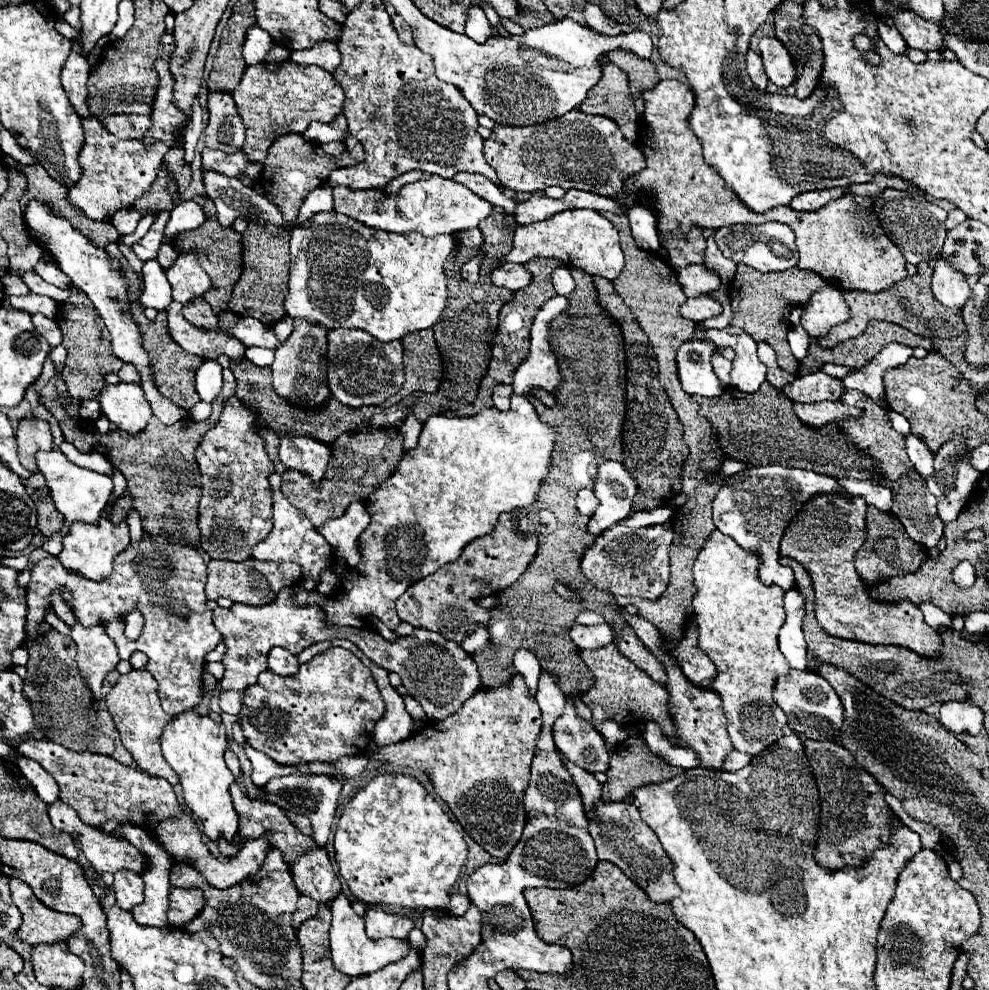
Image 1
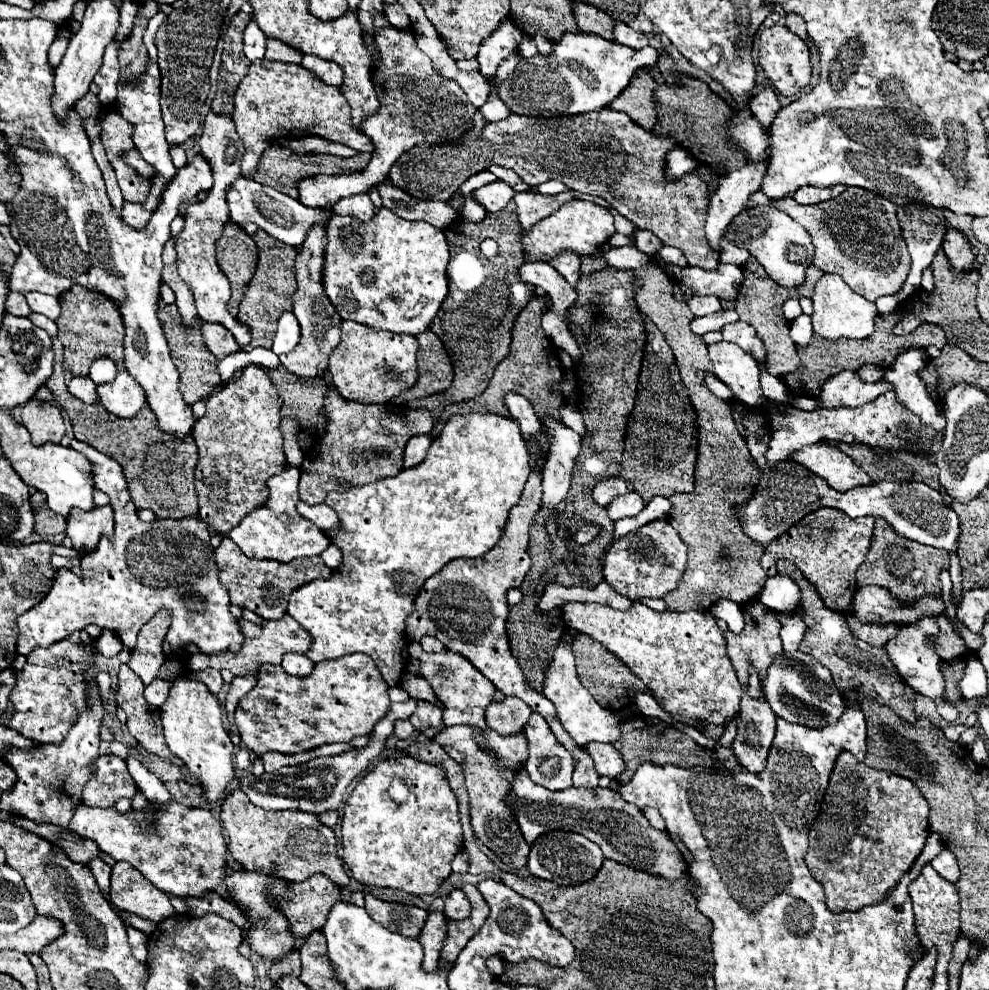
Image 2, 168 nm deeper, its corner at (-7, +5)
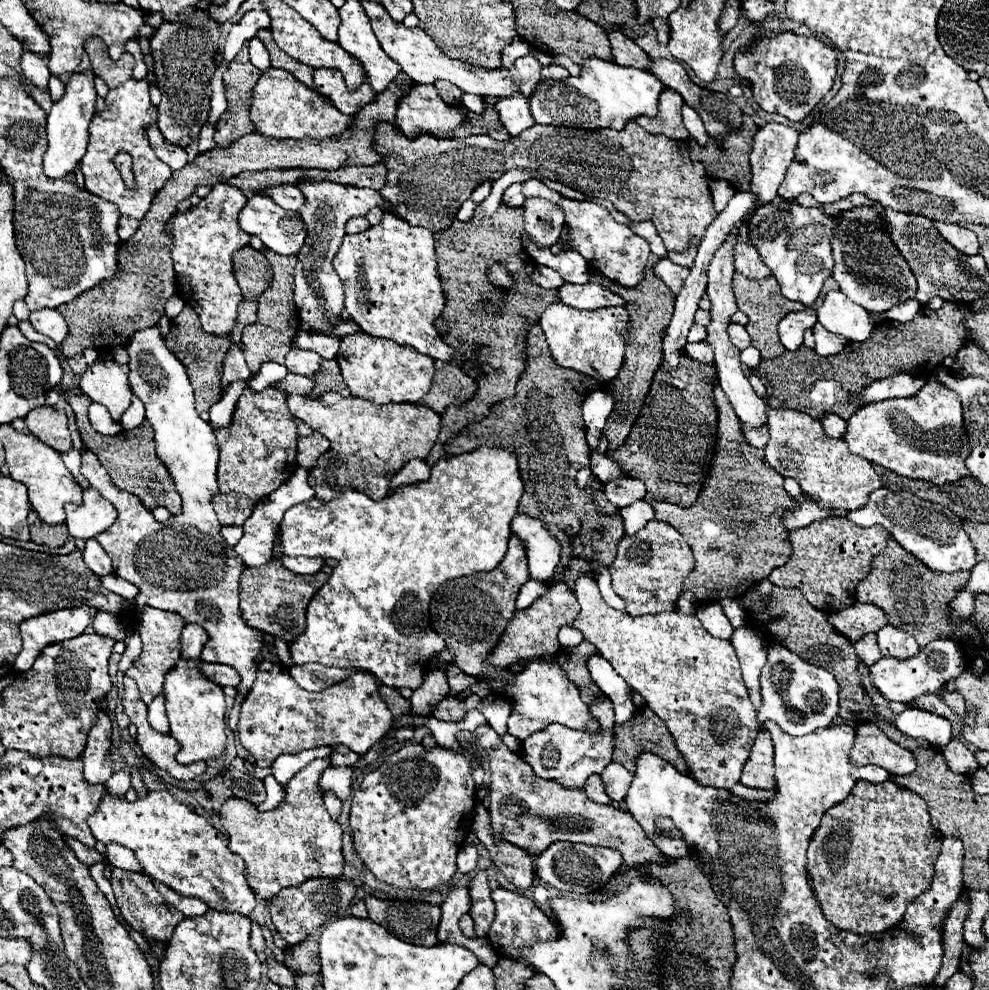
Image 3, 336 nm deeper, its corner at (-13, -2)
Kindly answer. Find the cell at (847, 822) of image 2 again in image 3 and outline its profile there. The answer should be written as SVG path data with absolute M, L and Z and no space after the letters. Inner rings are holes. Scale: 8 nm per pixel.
M858 781L852 795L826 811L808 847L808 871L824 917L838 929L870 935L896 927L910 903L930 889L934 861L942 849L942 833L932 827L928 807L920 795L898 787L894 781L872 785Z

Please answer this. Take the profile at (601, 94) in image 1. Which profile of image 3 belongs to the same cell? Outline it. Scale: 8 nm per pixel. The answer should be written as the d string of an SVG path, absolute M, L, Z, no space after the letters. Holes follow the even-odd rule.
M666 89L660 95L660 113L654 119L648 117L638 117L636 123L640 127L644 127L648 133L662 133L670 139L676 141L686 141L688 139L688 131L682 123L682 105L684 99L680 97L680 93L676 93L674 89Z

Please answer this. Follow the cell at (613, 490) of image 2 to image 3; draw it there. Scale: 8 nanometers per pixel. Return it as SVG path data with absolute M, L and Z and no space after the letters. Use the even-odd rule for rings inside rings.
M622 477L622 479L616 479L616 481L606 483L604 493L606 493L608 501L610 501L614 507L622 509L622 507L632 505L634 501L644 499L646 487L644 487L644 483L642 483L640 479L634 479L634 477Z

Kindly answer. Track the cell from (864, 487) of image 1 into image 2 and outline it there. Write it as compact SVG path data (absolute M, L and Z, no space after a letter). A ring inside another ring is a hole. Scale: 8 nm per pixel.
M818 442L814 446L798 450L792 456L792 460L800 462L810 472L818 474L820 478L824 478L830 486L834 486L840 492L856 488L856 486L872 484L872 478L866 472L862 472L842 452L838 452L836 448L832 448L824 442Z

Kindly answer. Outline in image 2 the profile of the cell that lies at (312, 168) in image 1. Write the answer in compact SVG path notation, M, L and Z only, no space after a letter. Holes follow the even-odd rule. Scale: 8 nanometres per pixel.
M274 144L264 150L262 162L258 164L258 174L254 174L254 180L260 184L266 184L274 190L280 190L284 194L290 194L292 198L298 198L298 182L304 178L312 178L318 174L340 174L340 172L354 172L364 170L364 166L370 162L370 154L356 154L354 158L342 158L342 156L330 156L330 154L296 154L286 146Z

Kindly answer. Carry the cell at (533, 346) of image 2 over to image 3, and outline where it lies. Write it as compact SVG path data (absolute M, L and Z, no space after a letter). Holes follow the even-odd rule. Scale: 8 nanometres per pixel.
M540 325L532 327L526 341L528 371L522 373L516 385L516 397L494 405L490 415L464 429L446 451L450 455L476 451L478 447L504 447L518 457L518 471L524 483L524 493L518 505L518 513L534 517L544 523L544 527L562 545L560 563L552 579L546 581L548 587L556 583L566 583L574 591L574 583L580 575L598 577L602 567L610 567L616 555L616 545L624 535L624 521L620 513L602 515L594 503L594 491L604 491L604 483L592 475L588 485L580 489L576 485L576 473L590 465L590 449L584 433L584 419L580 407L588 397L588 387L580 375L574 371L558 367L544 341ZM592 531L602 531L602 537L592 539Z

